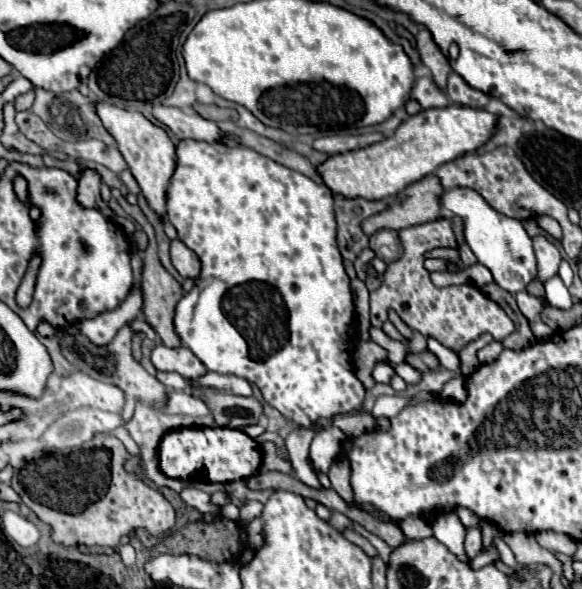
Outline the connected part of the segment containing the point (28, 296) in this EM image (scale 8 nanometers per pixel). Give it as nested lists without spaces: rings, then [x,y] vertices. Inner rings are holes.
[[[33,254],[28,269],[16,293],[16,302],[20,307],[28,307],[32,302],[36,277],[41,264],[41,256]]]

